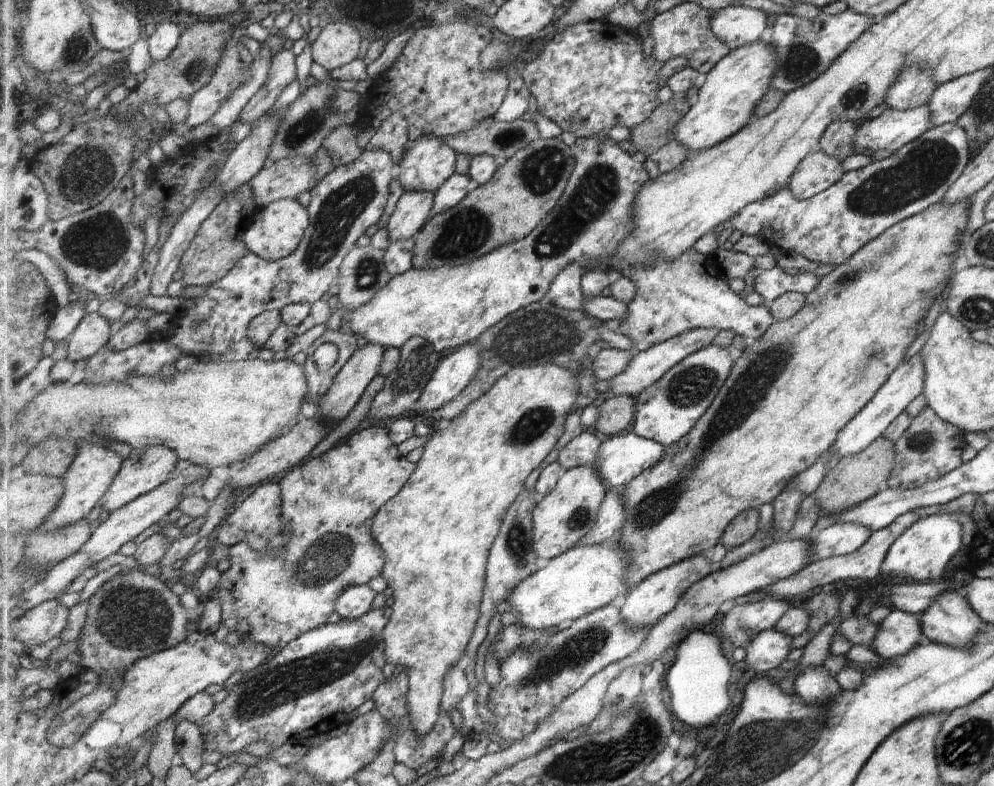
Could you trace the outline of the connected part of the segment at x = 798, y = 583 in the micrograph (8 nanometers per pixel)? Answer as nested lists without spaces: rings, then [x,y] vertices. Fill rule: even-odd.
[[[913,511],[903,513],[897,516],[891,524],[880,528],[879,530],[873,531],[868,539],[855,551],[846,555],[837,555],[832,557],[827,557],[826,559],[815,560],[808,565],[805,565],[799,572],[793,574],[791,578],[776,582],[774,585],[769,586],[763,591],[757,591],[751,594],[746,594],[745,596],[736,598],[732,601],[724,602],[721,605],[720,610],[724,614],[727,614],[734,606],[744,605],[748,602],[755,602],[764,598],[765,595],[777,594],[777,596],[785,596],[786,600],[797,596],[797,594],[805,594],[809,590],[814,590],[815,586],[819,588],[829,587],[831,582],[844,579],[861,579],[861,580],[872,580],[879,573],[879,567],[885,553],[893,540],[895,540],[904,530],[907,530],[914,522],[917,522],[921,517],[915,515]]]

